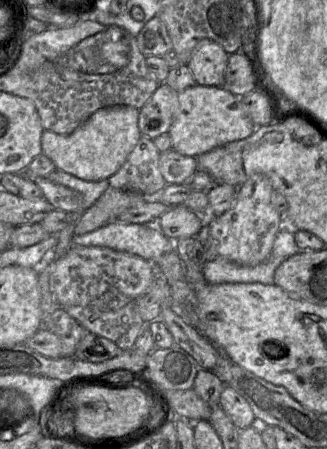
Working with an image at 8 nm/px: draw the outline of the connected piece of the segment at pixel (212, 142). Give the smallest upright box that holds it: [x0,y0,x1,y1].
[168,84,256,158]

